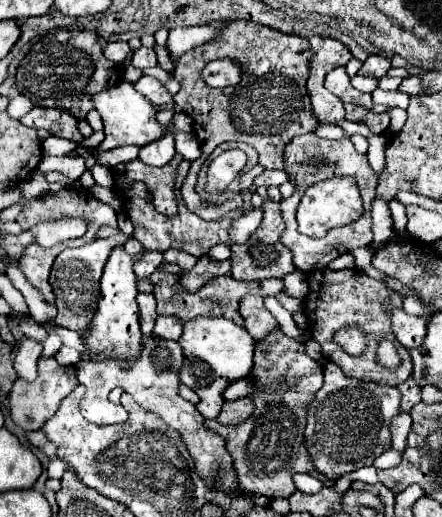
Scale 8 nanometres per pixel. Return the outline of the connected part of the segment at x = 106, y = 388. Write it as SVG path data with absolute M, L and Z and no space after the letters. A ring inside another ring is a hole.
M148 337L142 343L142 353L136 357L136 361L80 361L76 371L80 383L86 387L84 397L80 399L80 411L87 421L96 425L112 425L123 423L128 419L127 411L122 405L115 405L108 401L108 393L114 387L122 387L126 393L134 397L138 405L144 409L160 415L170 427L174 427L182 443L186 445L188 453L192 455L196 463L196 473L206 483L206 487L216 487L216 491L222 491L224 495L230 495L230 483L236 481L236 469L232 465L232 457L226 451L224 439L220 435L212 433L204 425L204 417L196 411L196 407L190 401L184 401L176 391L180 387L178 369L182 363L182 351L176 341L164 341L158 337Z

